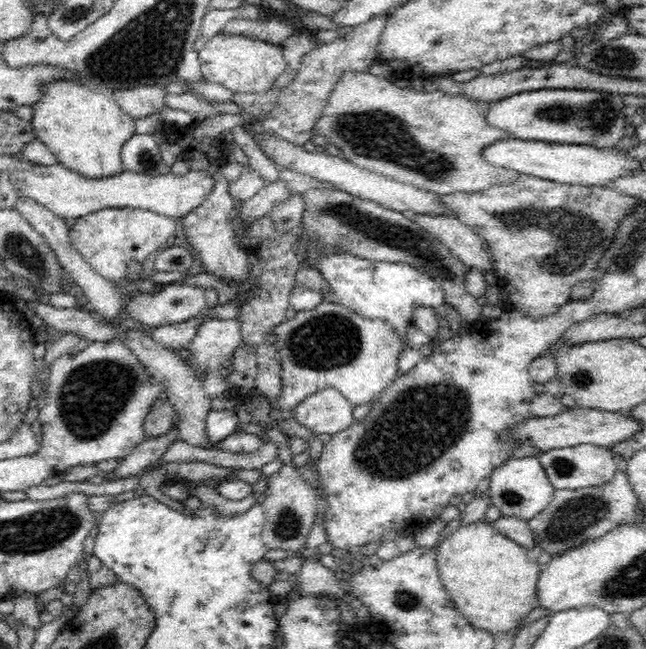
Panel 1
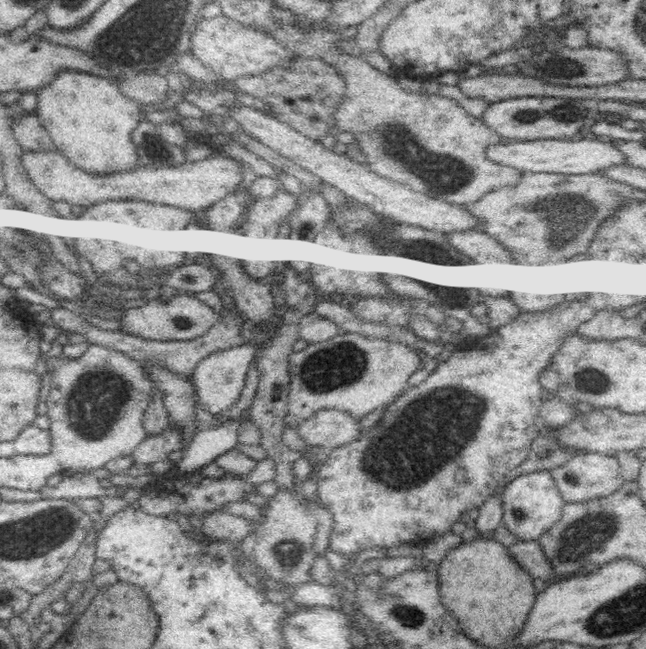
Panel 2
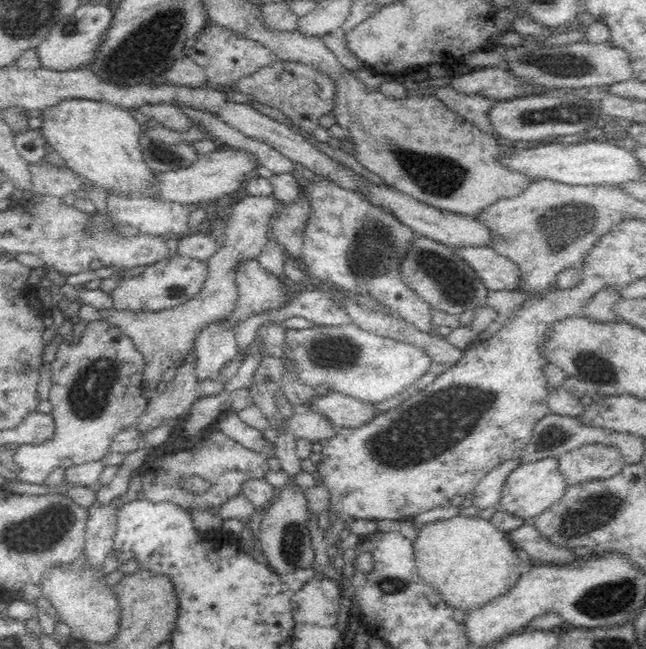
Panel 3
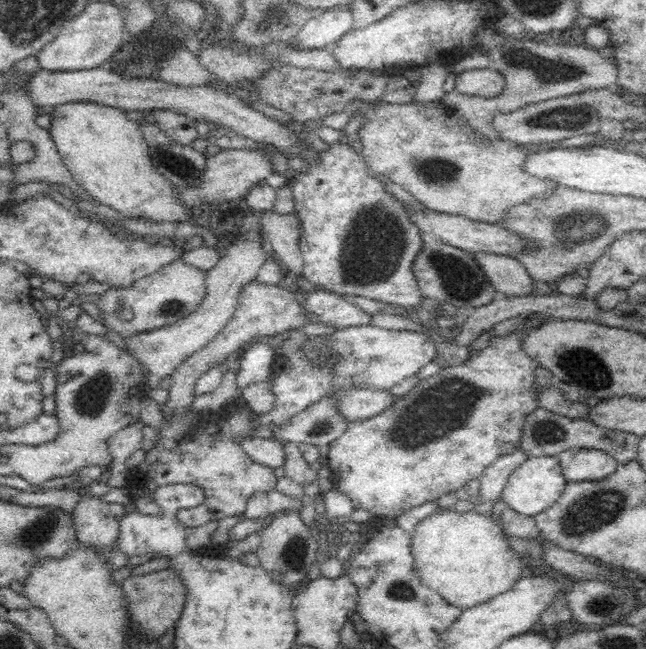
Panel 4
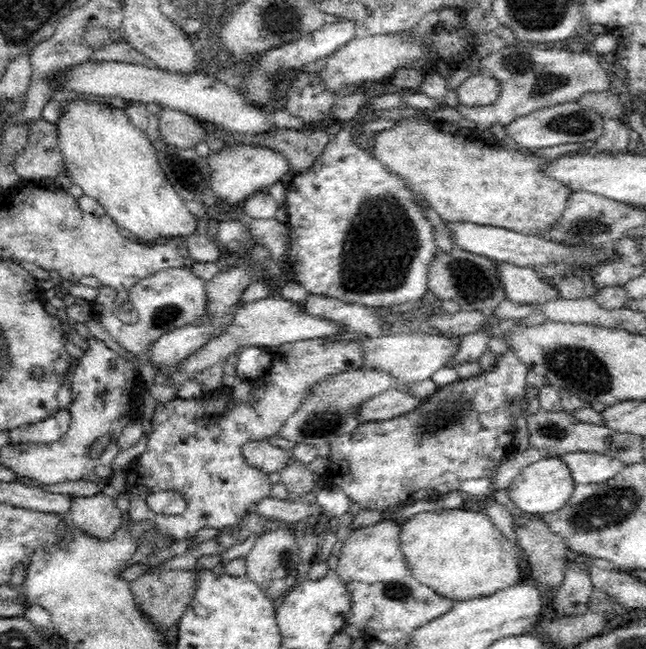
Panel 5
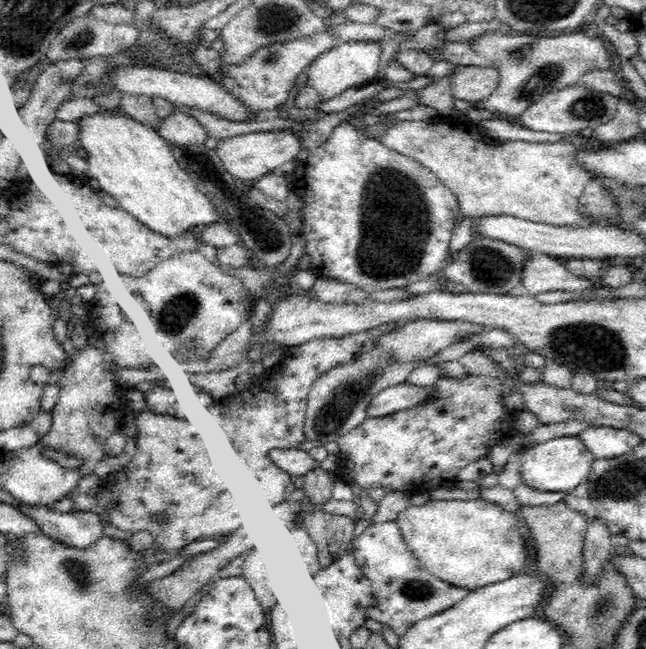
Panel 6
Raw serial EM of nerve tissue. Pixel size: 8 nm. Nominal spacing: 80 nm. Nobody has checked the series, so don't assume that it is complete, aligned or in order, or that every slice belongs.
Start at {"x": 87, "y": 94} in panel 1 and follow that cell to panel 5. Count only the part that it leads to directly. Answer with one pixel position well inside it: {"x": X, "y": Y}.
{"x": 104, "y": 153}

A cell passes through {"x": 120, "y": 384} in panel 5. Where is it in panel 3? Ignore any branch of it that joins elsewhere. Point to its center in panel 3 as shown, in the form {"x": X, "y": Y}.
{"x": 96, "y": 391}

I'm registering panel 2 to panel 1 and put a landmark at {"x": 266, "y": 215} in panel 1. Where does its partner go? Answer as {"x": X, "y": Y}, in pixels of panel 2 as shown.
{"x": 288, "y": 218}

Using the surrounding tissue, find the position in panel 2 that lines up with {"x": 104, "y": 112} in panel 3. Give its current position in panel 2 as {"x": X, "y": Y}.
{"x": 105, "y": 96}

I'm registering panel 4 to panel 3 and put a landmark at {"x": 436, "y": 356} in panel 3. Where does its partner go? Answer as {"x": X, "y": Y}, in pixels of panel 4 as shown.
{"x": 435, "y": 346}

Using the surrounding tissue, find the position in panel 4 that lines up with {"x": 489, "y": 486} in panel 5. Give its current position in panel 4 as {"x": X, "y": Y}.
{"x": 486, "y": 484}

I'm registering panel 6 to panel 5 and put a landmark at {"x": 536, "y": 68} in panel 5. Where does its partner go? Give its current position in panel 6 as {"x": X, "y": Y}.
{"x": 546, "y": 53}

